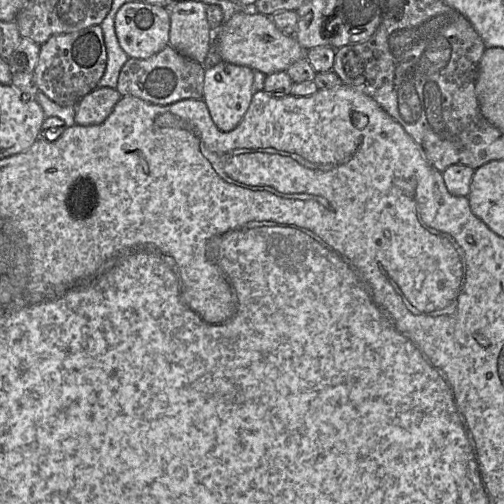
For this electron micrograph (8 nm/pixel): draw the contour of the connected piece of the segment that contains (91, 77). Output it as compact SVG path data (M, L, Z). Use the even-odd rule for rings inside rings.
M100 25L52 36L41 45L39 60L34 69L39 91L60 106L75 107L84 96L98 87L106 70L107 59L104 32Z

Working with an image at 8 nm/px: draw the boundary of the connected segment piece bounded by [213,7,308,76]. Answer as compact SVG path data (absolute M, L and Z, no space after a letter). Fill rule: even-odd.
M255 7L247 12L234 14L227 22L214 31L213 45L216 46L222 61L251 68L253 71L260 71L263 74L287 71L287 69L298 60L306 57L306 51L297 42L294 36L283 34L272 21L272 16L265 16L256 11Z

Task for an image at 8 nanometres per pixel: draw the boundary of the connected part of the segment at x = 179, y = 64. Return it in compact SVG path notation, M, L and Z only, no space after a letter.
M168 45L147 59L129 58L121 69L117 91L154 105L171 105L181 100L203 99L206 68Z

